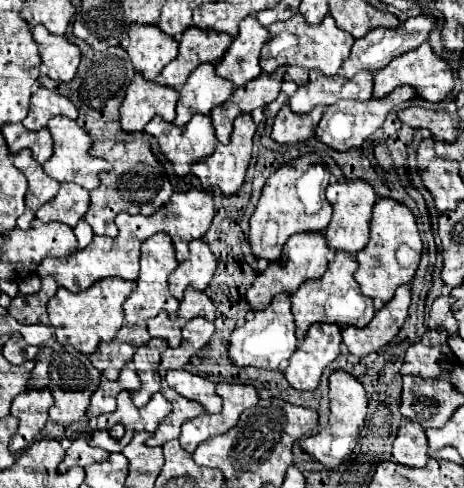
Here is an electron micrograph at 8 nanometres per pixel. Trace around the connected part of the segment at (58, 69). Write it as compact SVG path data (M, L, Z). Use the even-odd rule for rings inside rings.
M45 26L33 28L33 40L39 44L39 54L47 66L47 76L57 82L69 82L79 66L81 50L65 36L55 36Z

